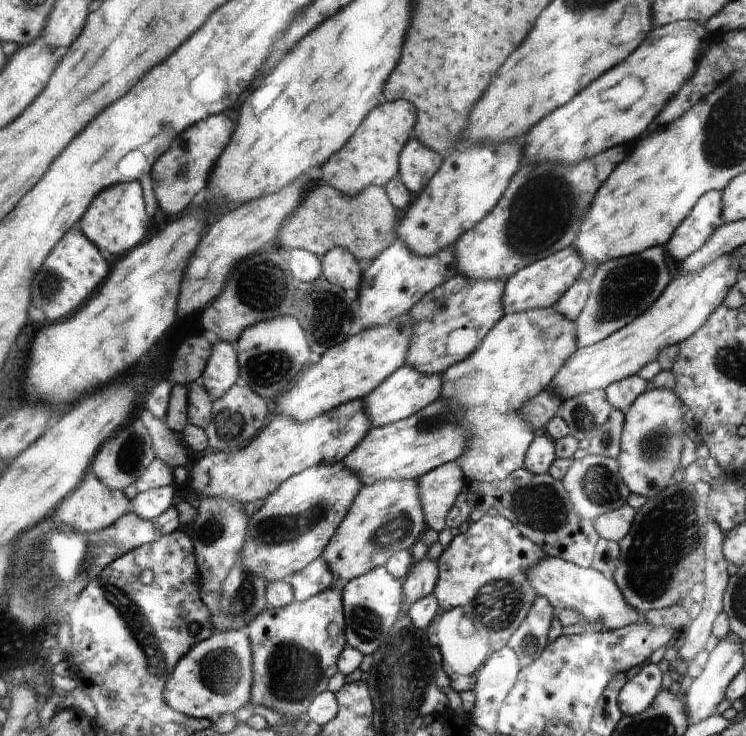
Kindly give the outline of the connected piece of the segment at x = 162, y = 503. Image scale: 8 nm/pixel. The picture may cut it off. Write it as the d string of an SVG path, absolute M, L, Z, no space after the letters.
M172 486L150 490L150 492L144 492L144 494L139 493L132 500L131 510L146 519L154 520L154 518L160 518L166 510L172 508L174 498L176 498L176 490Z

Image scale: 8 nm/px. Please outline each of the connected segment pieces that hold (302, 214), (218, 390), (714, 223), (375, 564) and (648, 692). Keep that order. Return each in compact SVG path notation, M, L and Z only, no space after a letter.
M328 184L314 186L284 223L280 242L286 248L304 248L316 256L326 255L332 248L346 248L356 260L373 261L397 240L394 234L396 210L390 201L386 189L376 185L353 197Z
M221 341L214 346L214 352L201 380L211 393L212 400L224 398L234 384L240 380L238 354L232 344Z
M708 191L702 194L690 214L674 230L665 246L669 256L678 262L699 251L725 223L723 216L723 192Z
M379 480L364 485L364 492L356 495L356 508L344 520L344 528L336 532L336 540L328 544L328 552L320 556L335 579L349 581L366 575L374 568L384 567L394 555L410 550L424 530L422 501L419 499L418 480Z
M646 662L641 665L640 672L628 678L619 692L619 707L623 716L636 716L644 712L658 696L662 674L657 664Z

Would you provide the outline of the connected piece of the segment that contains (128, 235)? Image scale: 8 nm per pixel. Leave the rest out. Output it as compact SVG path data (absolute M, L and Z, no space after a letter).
M127 182L118 184L116 188L104 190L79 222L79 227L102 252L110 252L114 256L124 256L126 252L135 250L136 246L140 246L146 240L150 224L152 224L152 220L146 210L142 184Z

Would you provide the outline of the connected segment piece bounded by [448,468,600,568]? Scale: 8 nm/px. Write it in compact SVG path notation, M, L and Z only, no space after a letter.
M520 468L498 482L472 482L464 486L456 506L448 514L450 526L460 526L464 520L468 520L474 508L494 508L498 514L508 516L508 520L512 520L512 524L516 524L524 536L536 540L536 544L544 544L541 548L545 552L548 548L548 557L558 557L582 568L588 568L594 562L595 547L598 546L600 536L592 524L588 523L586 528L582 528L580 520L572 518L570 502L562 484L548 474L538 476L528 469Z

